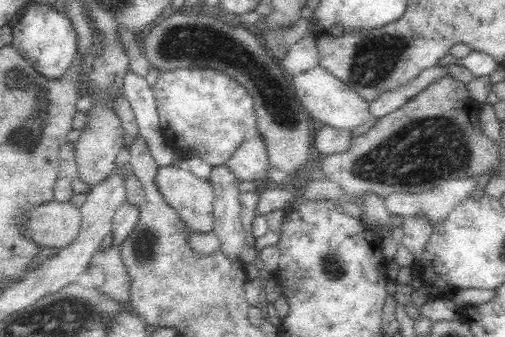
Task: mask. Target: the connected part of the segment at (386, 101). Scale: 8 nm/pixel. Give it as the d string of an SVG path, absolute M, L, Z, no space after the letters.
M435 67L424 69L418 77L414 77L412 81L396 87L396 89L388 89L384 91L374 101L368 102L368 116L370 119L380 119L388 113L393 113L396 109L403 107L414 95L418 95L434 81L442 79L448 75L448 67Z

